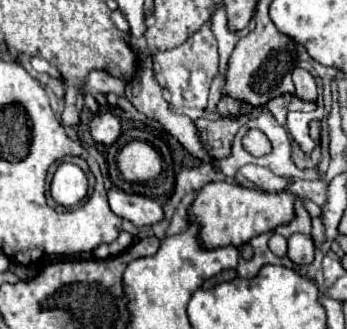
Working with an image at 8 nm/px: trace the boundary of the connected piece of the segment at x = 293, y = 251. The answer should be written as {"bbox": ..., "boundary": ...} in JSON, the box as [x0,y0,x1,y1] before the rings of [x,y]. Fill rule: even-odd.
{"bbox":[287,233,315,265],"boundary":[[[293,233],[289,237],[289,253],[287,253],[287,257],[295,265],[309,265],[313,261],[313,255],[315,255],[315,245],[313,245],[313,239],[309,235]]]}

